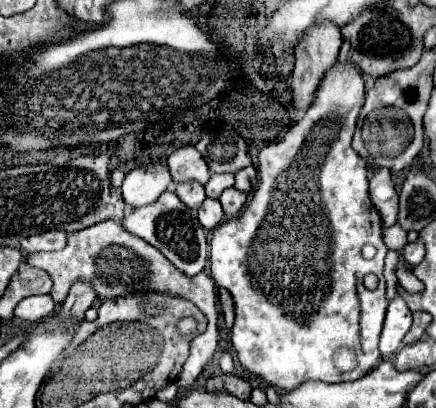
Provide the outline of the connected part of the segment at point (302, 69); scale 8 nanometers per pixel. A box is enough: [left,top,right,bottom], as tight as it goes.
[292,24,342,112]

